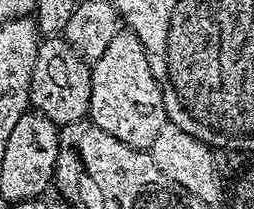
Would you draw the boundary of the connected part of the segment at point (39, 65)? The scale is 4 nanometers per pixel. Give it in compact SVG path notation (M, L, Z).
M62 35L44 37L38 47L38 59L34 59L34 75L30 75L28 104L33 110L58 127L78 123L88 117L92 70L89 62Z

